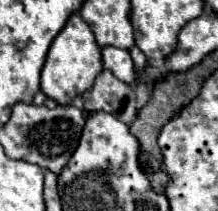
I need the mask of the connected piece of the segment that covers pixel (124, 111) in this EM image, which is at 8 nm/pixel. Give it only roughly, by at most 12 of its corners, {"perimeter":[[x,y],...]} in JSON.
{"perimeter":[[109,71],[83,93],[85,111],[125,123],[137,115],[133,87]]}

